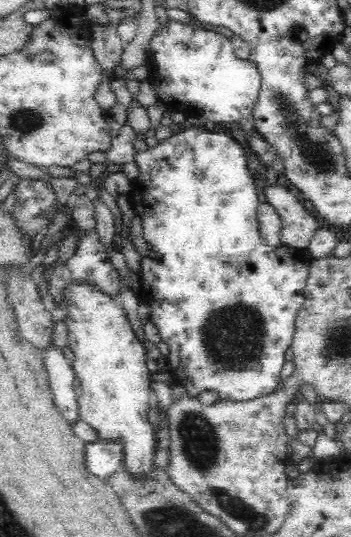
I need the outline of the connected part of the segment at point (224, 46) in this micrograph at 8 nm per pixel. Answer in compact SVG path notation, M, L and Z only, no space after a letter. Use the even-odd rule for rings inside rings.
M170 20L167 27L158 28L154 35L149 61L152 63L149 79L159 100L170 112L182 112L192 119L204 116L208 121L215 123L249 122L253 118L253 110L261 91L261 74L252 61L240 60L234 55L232 42L224 35Z

